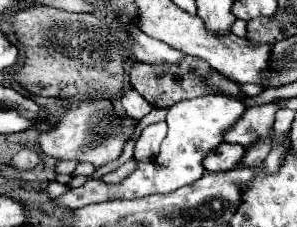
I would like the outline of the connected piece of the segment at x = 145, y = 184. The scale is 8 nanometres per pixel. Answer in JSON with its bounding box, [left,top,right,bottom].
[55,95,247,209]

